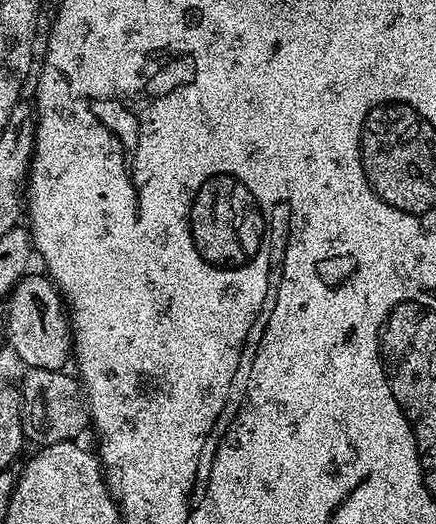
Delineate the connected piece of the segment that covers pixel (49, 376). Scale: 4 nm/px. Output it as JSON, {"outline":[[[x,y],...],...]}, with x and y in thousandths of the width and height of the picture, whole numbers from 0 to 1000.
{"outline":[[[71,706],[57,708],[46,742],[50,748],[50,826],[62,845],[80,844],[80,853],[117,851],[140,844],[177,838],[179,826],[202,813],[202,777],[193,746],[177,719],[151,716],[142,706]]]}

